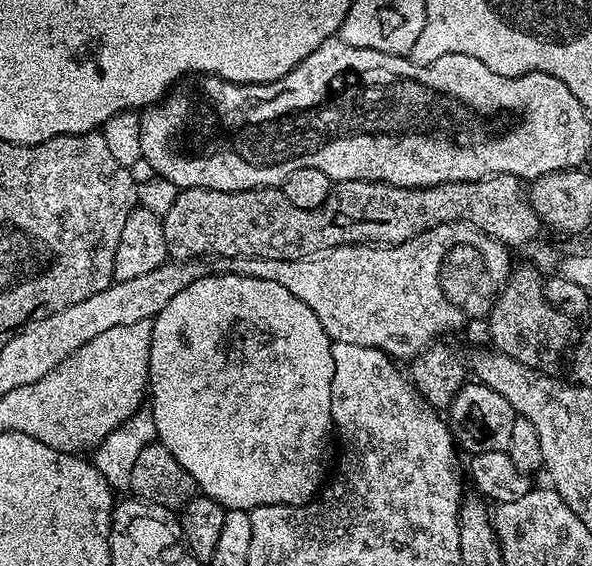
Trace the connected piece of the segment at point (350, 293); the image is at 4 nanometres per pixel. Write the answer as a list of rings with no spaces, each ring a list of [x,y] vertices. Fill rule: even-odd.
[[[445,222],[420,232],[407,242],[334,246],[321,256],[296,260],[218,258],[216,264],[219,271],[272,280],[272,284],[288,288],[296,300],[304,300],[304,304],[316,312],[331,343],[360,344],[364,348],[382,350],[395,360],[413,360],[420,351],[441,339],[438,338],[441,334],[489,315],[511,277],[510,254],[504,243],[488,236],[471,222]]]

